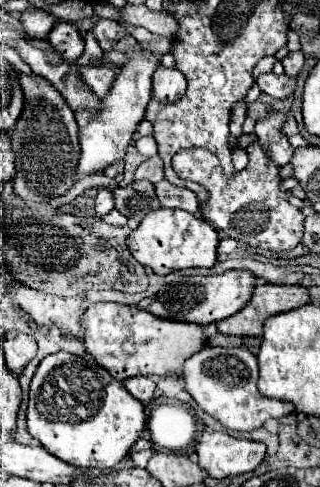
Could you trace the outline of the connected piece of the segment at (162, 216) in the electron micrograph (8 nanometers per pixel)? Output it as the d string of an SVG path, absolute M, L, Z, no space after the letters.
M159 208L141 220L141 224L129 234L127 248L133 258L151 268L155 274L169 274L183 268L211 268L217 260L217 230L203 218L197 218L185 210Z

